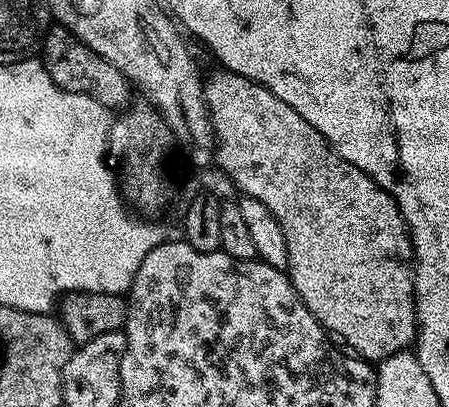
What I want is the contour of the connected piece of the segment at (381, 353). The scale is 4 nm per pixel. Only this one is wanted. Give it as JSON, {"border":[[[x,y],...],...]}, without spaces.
{"border":[[[216,70],[212,77],[204,80],[204,101],[208,107],[208,116],[212,119],[212,134],[214,137],[214,160],[220,168],[237,184],[243,195],[250,198],[258,198],[274,218],[278,218],[278,226],[282,226],[282,234],[286,234],[286,254],[288,255],[288,267],[286,275],[291,280],[294,290],[302,298],[306,310],[314,314],[314,318],[322,325],[325,332],[333,337],[341,336],[349,344],[355,355],[369,361],[379,362],[392,354],[398,354],[411,349],[416,343],[416,277],[414,275],[414,257],[412,255],[412,237],[408,234],[408,228],[404,225],[402,214],[398,210],[396,201],[382,186],[378,186],[365,172],[358,170],[358,166],[350,166],[332,147],[282,98],[270,94],[266,86],[256,84],[250,78],[242,78],[233,72]]]}

